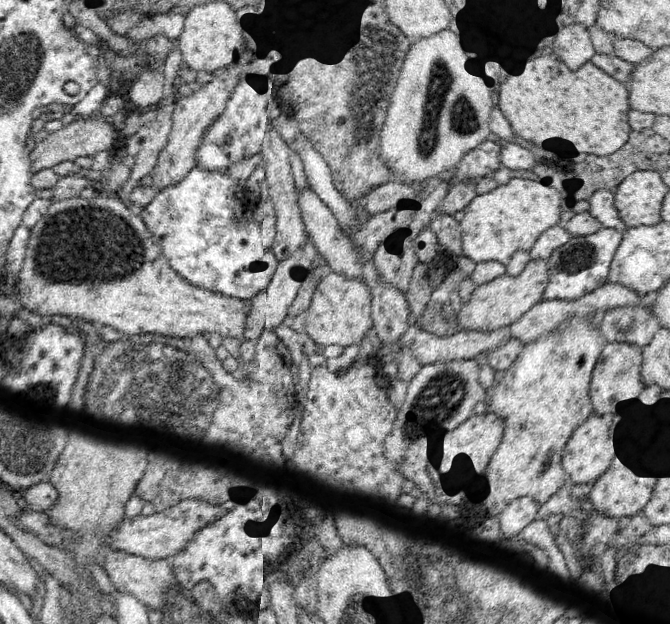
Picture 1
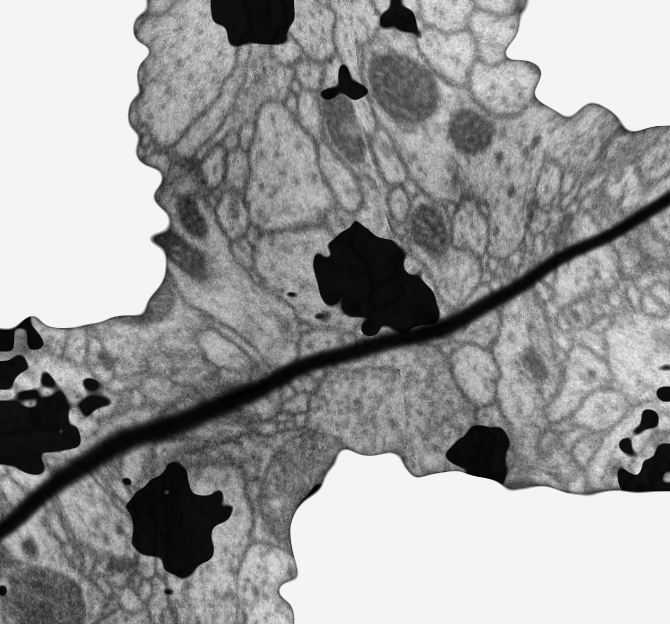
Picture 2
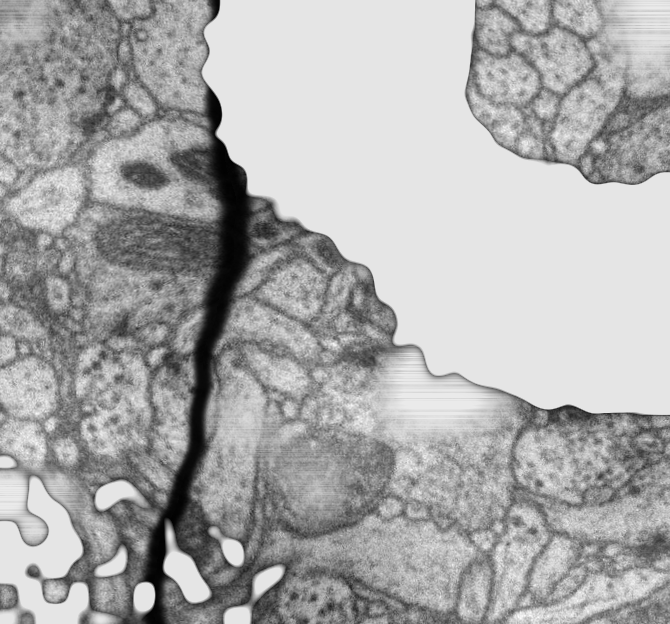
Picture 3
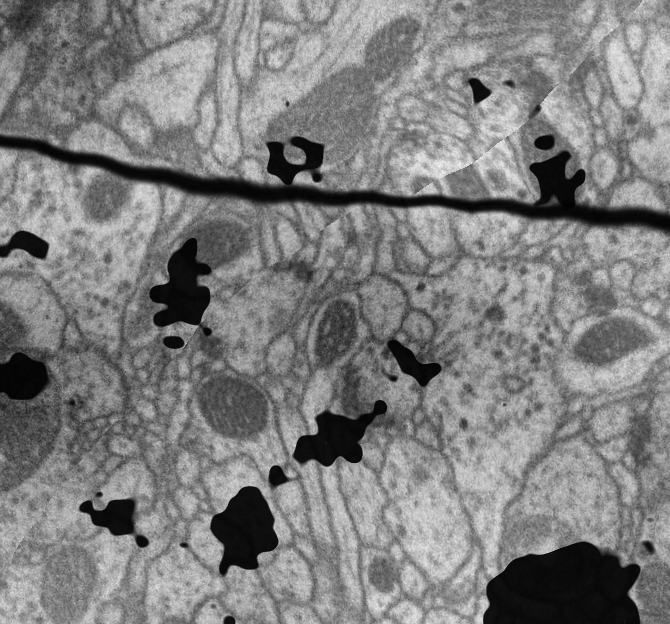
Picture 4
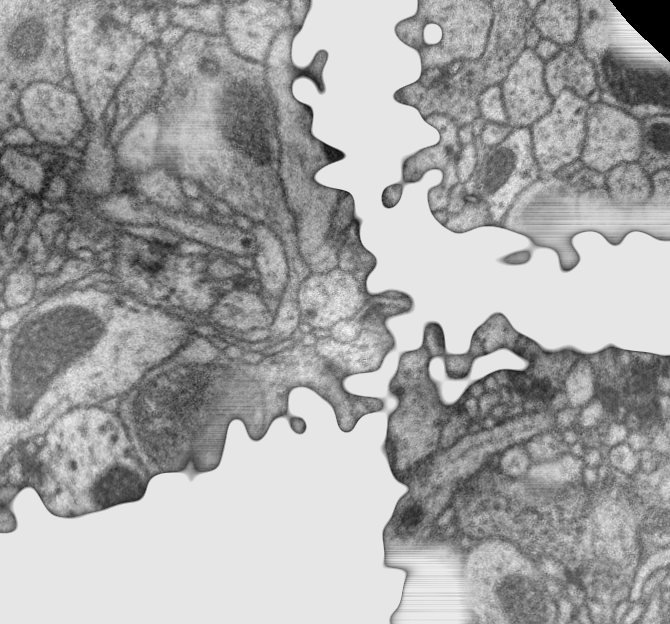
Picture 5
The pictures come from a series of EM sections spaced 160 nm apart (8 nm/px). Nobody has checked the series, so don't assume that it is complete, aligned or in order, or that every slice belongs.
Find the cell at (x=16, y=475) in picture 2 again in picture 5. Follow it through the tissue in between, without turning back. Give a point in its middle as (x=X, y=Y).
(x=28, y=173)

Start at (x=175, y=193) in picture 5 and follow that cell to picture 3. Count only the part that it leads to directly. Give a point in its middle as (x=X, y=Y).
(x=241, y=321)

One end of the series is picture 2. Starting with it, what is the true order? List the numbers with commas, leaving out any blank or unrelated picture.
2, 5, 1, 3, 4

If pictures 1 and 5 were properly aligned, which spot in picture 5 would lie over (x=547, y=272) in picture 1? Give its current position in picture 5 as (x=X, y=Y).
(x=492, y=191)

